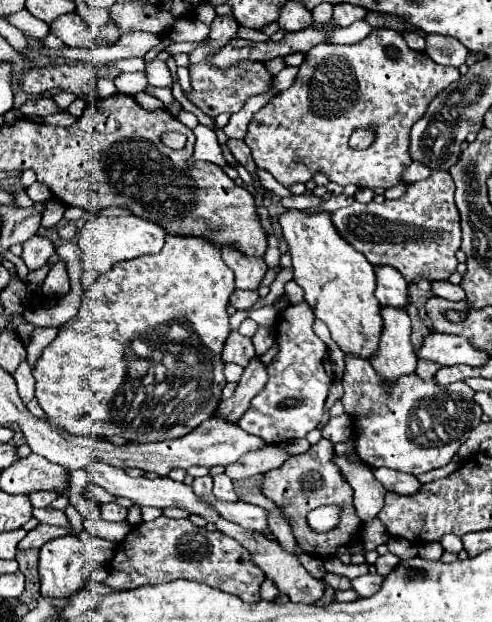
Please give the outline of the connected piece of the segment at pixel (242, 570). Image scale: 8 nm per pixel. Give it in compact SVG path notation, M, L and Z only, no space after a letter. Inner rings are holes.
M166 516L136 524L118 544L108 568L110 576L104 584L114 590L134 590L136 586L156 586L184 578L224 590L244 602L260 602L260 584L264 582L264 572L252 566L252 558L248 558L248 550L240 542L218 530L208 532L206 528L198 528L190 520L172 520Z

